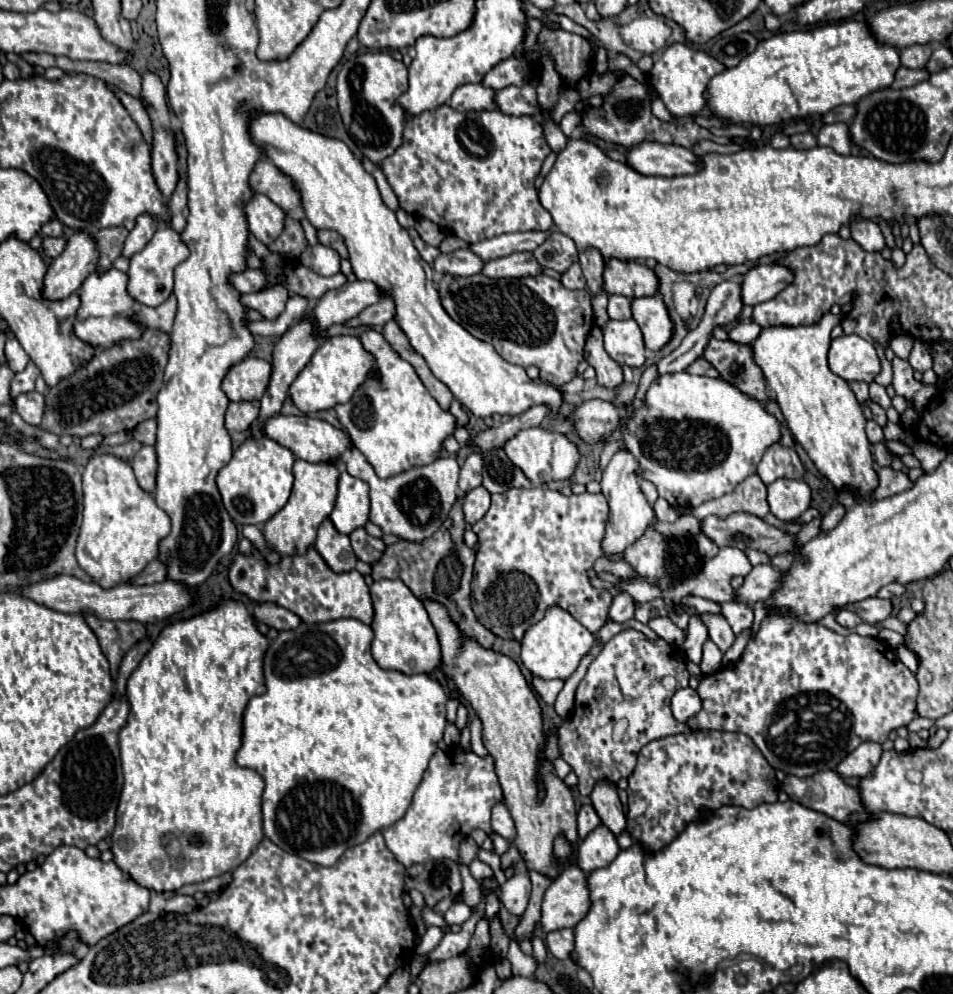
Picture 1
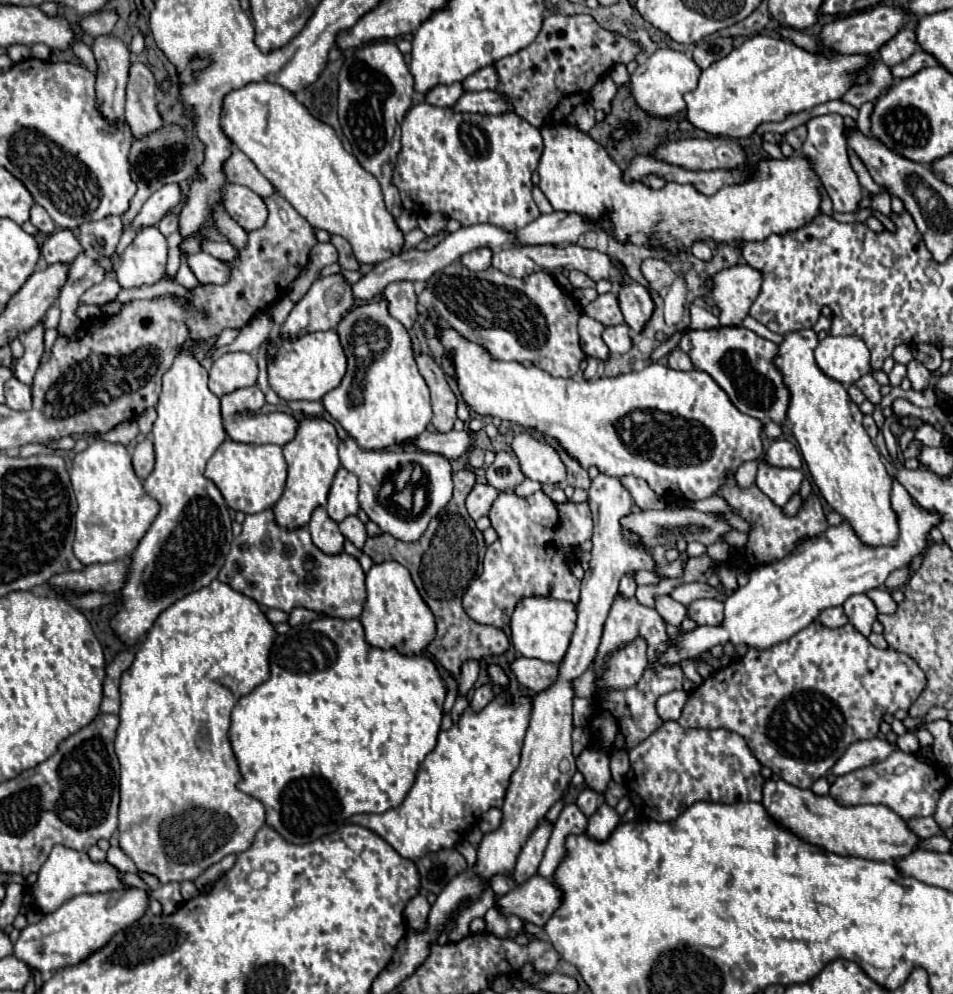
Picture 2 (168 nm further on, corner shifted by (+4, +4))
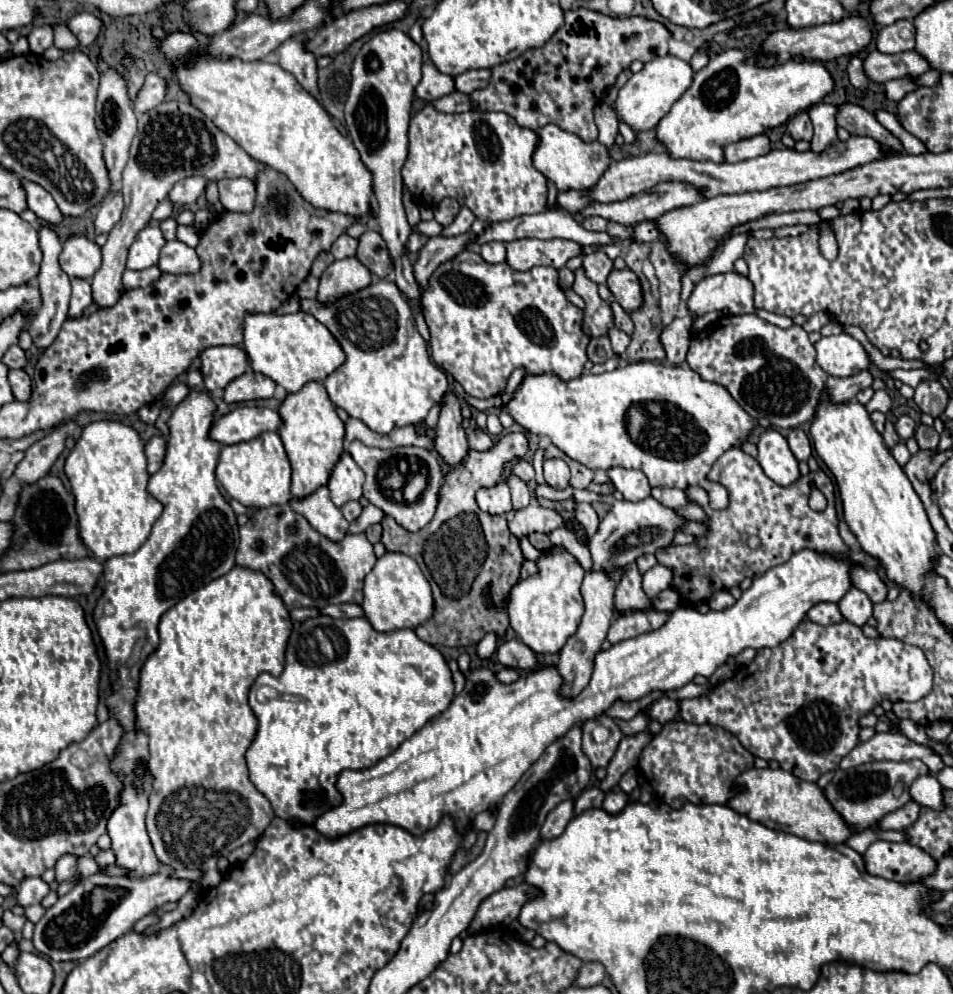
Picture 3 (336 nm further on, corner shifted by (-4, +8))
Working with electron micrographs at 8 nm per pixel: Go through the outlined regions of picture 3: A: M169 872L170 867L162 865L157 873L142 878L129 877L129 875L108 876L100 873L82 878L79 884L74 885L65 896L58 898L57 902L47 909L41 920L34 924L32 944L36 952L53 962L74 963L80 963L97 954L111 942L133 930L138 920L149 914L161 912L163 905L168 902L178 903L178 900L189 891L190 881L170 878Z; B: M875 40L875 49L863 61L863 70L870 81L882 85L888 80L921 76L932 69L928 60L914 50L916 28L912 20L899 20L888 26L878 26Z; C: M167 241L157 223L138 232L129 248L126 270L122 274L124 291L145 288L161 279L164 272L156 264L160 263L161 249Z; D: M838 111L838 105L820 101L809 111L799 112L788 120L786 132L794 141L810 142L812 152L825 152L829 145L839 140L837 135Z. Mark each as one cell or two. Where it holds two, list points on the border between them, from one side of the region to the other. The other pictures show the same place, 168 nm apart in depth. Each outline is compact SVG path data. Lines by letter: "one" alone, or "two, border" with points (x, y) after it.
A: one
B: two, border (873, 49), (889, 54), (913, 49)
C: two, border (156, 265), (137, 270), (126, 269)
D: two, border (807, 111), (806, 113), (813, 128), (813, 135), (810, 141)

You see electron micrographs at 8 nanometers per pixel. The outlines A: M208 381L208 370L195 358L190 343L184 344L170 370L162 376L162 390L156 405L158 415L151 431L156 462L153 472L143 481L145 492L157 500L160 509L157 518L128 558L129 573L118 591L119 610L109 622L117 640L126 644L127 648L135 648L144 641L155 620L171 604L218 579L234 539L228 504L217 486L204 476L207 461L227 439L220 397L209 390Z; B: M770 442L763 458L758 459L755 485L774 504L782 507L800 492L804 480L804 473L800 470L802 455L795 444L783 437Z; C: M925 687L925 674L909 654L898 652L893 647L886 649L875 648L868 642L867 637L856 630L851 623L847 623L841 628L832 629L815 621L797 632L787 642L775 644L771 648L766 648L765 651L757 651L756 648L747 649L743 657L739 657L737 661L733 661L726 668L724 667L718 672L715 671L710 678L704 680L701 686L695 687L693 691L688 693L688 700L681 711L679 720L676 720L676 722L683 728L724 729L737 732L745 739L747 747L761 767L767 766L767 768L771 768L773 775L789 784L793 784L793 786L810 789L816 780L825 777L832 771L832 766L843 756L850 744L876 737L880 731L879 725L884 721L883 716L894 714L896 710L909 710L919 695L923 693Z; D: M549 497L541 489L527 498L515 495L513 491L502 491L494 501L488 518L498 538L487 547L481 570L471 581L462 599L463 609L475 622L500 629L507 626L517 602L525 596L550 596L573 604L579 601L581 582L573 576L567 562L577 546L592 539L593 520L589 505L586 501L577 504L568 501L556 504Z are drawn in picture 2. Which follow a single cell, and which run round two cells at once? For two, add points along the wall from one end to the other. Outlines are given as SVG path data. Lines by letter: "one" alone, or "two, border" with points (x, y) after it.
A: one
B: two, border (762, 458), (774, 466), (799, 469)
C: one
D: one

